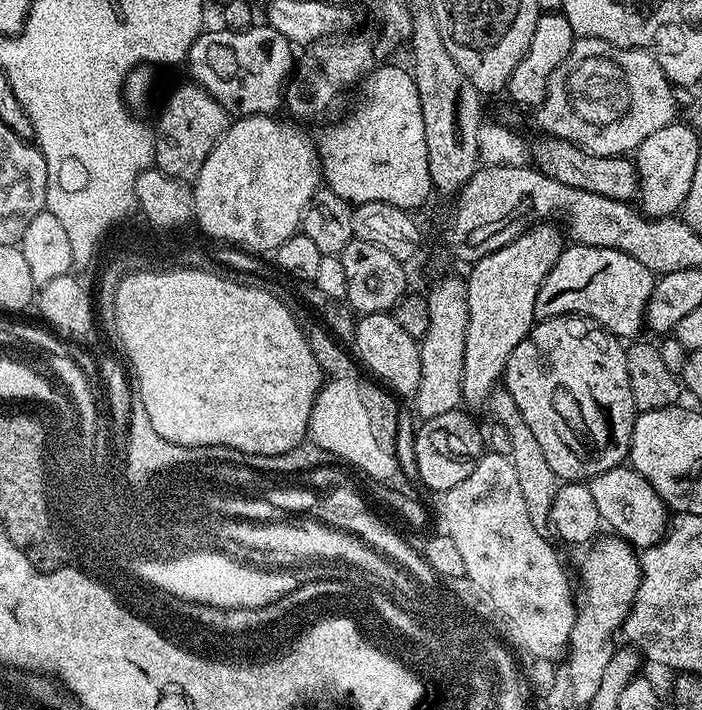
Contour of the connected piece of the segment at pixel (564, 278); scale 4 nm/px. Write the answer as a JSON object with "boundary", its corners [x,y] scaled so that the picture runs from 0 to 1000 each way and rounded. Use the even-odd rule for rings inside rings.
{"boundary":[[[816,342],[805,348],[783,386],[778,386],[778,397],[772,397],[761,425],[761,442],[765,452],[791,445],[839,445],[879,476],[906,476],[912,462],[915,468],[919,461],[917,439],[934,396],[936,390],[909,363],[886,352]]]}

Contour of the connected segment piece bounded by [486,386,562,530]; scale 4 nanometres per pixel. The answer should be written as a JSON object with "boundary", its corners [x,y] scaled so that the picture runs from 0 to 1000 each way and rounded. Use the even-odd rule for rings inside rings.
{"boundary":[[[708,544],[702,548],[692,575],[694,579],[701,579],[699,590],[718,600],[722,610],[726,611],[728,635],[724,646],[729,649],[732,662],[738,668],[744,701],[749,701],[749,713],[755,718],[755,735],[761,735],[761,741],[766,745],[779,745],[783,738],[789,701],[801,680],[798,672],[789,668],[789,662],[783,662],[783,651],[778,651],[778,639],[772,639],[772,627],[762,620],[749,589],[744,589],[744,577],[738,577],[738,572],[732,566],[732,561],[726,561],[722,546]]]}

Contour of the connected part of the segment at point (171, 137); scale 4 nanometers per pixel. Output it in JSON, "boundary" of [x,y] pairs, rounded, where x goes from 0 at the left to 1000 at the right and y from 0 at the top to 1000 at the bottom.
{"boundary":[[[278,115],[256,118],[234,141],[234,154],[219,173],[219,231],[242,251],[278,255],[288,228],[316,194],[328,173],[328,161],[292,124]]]}

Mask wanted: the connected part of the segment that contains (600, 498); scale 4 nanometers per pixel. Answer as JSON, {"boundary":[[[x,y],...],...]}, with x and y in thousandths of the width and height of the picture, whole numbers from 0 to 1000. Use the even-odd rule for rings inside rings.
{"boundary":[[[885,656],[875,662],[863,662],[863,668],[852,668],[845,676],[836,677],[840,696],[846,696],[846,708],[852,713],[852,724],[862,739],[873,744],[870,746],[876,754],[889,762],[893,762],[900,772],[916,775],[939,766],[946,759],[946,751],[952,746],[954,737],[954,717],[946,708],[943,700],[897,656]]]}

